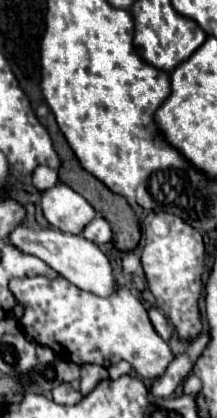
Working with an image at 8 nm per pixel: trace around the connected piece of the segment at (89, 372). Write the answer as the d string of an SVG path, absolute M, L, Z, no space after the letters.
M95 364L83 365L80 371L80 392L81 394L89 394L101 380L109 378L107 370L103 366L95 366Z

